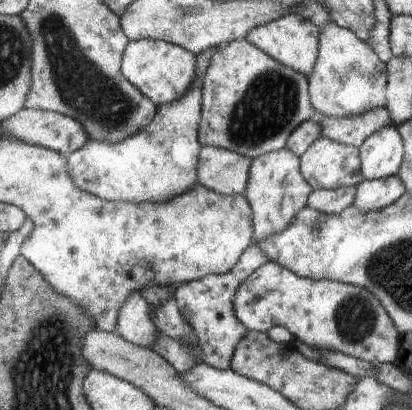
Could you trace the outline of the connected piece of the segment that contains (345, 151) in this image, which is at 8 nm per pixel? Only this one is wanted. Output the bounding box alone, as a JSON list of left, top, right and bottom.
[300,137,364,190]

